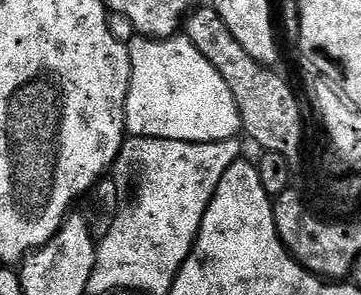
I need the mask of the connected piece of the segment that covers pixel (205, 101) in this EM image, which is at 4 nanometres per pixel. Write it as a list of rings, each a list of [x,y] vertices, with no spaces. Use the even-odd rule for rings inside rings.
[[[137,37],[128,47],[132,72],[124,110],[124,130],[147,139],[213,143],[241,134],[240,114],[222,73],[194,49],[187,37]]]

